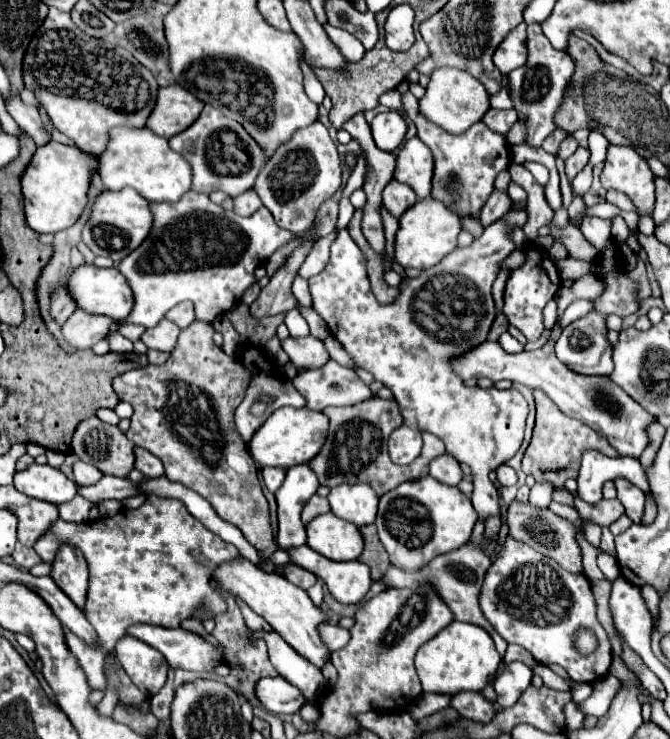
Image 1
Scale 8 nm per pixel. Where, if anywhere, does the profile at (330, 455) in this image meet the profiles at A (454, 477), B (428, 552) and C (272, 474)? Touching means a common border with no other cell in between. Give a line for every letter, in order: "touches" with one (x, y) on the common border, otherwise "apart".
A: touches (433, 460)
B: touches (403, 482)
C: apart

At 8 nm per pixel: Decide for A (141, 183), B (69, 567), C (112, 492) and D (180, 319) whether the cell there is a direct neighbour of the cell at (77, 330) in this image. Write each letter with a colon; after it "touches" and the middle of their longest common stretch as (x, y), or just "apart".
A: apart
B: apart
C: apart
D: apart

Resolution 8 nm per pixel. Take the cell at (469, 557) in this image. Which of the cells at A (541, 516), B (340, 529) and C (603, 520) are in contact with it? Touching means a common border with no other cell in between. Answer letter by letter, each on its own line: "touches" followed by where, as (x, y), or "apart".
A: apart
B: apart
C: apart

